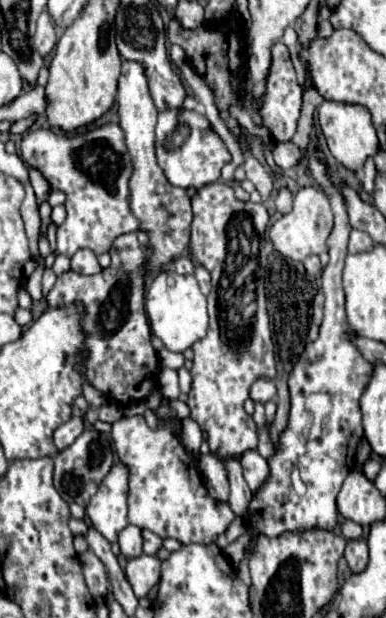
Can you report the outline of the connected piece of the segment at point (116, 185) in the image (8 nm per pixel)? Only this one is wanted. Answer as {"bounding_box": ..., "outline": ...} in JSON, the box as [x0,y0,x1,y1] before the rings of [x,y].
{"bounding_box":[21,122,139,256],"outline":[[[115,122],[97,126],[83,134],[67,134],[57,128],[29,130],[21,142],[21,156],[29,168],[43,174],[53,190],[67,196],[67,220],[57,226],[57,250],[73,256],[81,248],[91,248],[103,254],[111,242],[125,234],[139,230],[137,218],[129,208],[129,176],[133,174],[133,160],[125,148],[125,132]]]}

